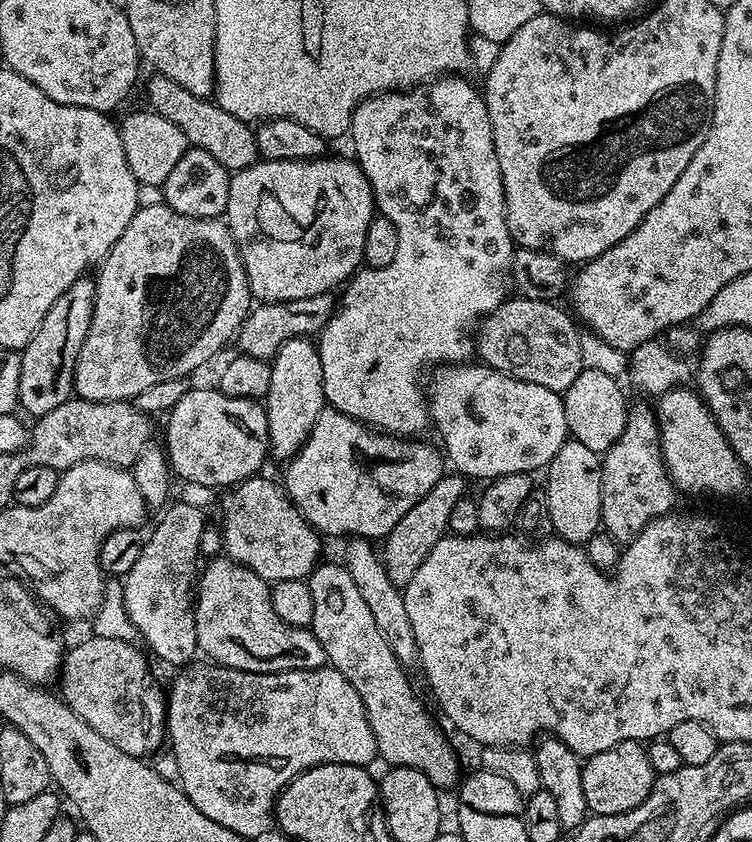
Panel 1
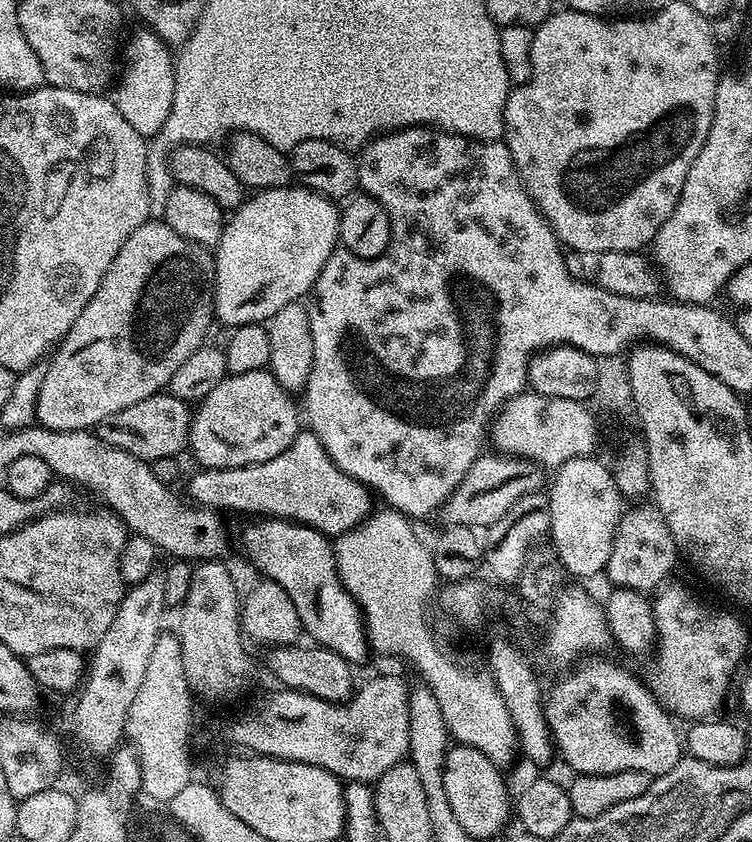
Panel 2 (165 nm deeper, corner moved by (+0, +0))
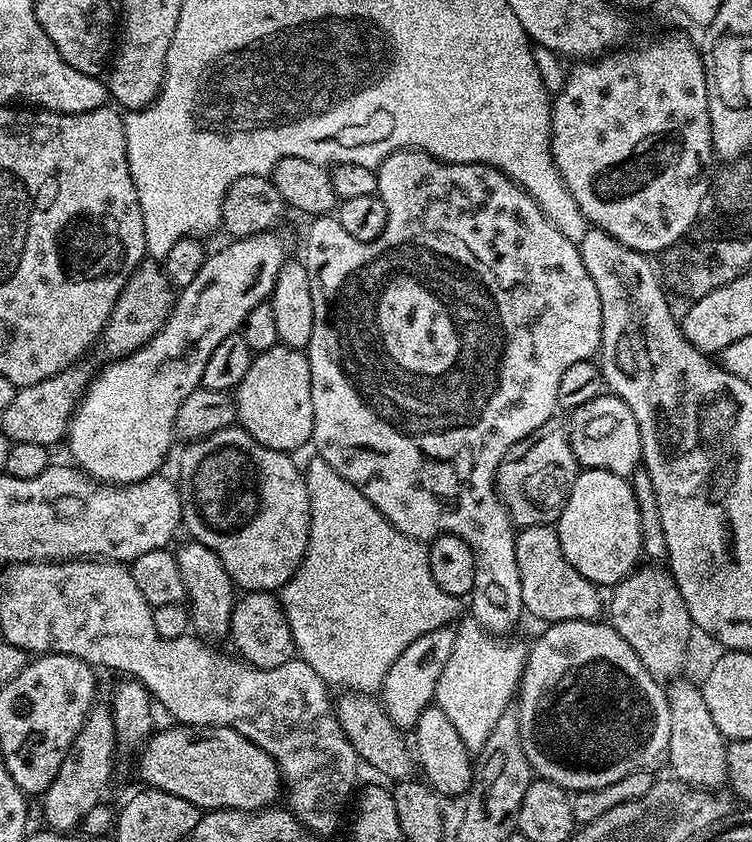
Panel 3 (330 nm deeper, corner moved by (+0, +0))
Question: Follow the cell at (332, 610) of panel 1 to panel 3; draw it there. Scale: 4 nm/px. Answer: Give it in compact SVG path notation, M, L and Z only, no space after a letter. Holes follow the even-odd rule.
M239 426L218 430L206 438L191 441L185 448L188 449L180 456L178 487L180 490L180 501L182 502L182 524L186 532L188 528L187 535L193 540L202 542L202 546L214 550L214 554L218 554L222 566L226 566L226 570L230 574L230 578L237 589L244 592L275 593L277 590L283 588L285 582L299 570L300 564L304 560L304 555L308 552L308 535L310 534L310 526L312 525L310 522L310 494L304 481L301 465L296 465L289 453L270 450L270 446L262 446L245 428Z

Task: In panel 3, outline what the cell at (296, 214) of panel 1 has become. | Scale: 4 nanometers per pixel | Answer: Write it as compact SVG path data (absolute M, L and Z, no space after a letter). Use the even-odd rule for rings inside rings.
M275 231L263 232L257 236L242 236L233 239L232 244L225 246L221 252L207 257L194 277L190 286L179 289L172 305L170 318L138 350L129 356L121 356L108 362L100 373L91 377L84 397L76 405L76 412L68 424L66 445L73 456L75 467L81 472L99 480L102 484L133 484L157 475L172 448L178 406L190 398L196 388L201 387L202 370L206 370L206 362L210 362L210 354L222 346L230 334L240 332L244 326L246 314L254 310L254 306L265 303L271 297L274 286L278 282L278 274L289 259L284 249L284 240L276 236Z

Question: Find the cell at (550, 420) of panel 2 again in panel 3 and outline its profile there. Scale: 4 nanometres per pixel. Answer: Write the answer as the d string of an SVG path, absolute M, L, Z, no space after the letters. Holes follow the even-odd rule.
M611 394L595 396L590 402L571 409L570 416L572 421L569 419L566 424L568 441L581 469L606 470L628 478L641 467L644 459L642 434L638 434L638 421L622 398Z

